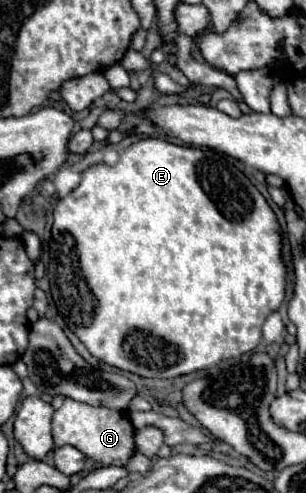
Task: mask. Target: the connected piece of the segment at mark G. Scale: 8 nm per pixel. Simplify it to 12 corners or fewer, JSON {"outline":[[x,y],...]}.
{"outline":[[72,399],[56,409],[56,447],[124,467],[136,453],[126,411]]}

